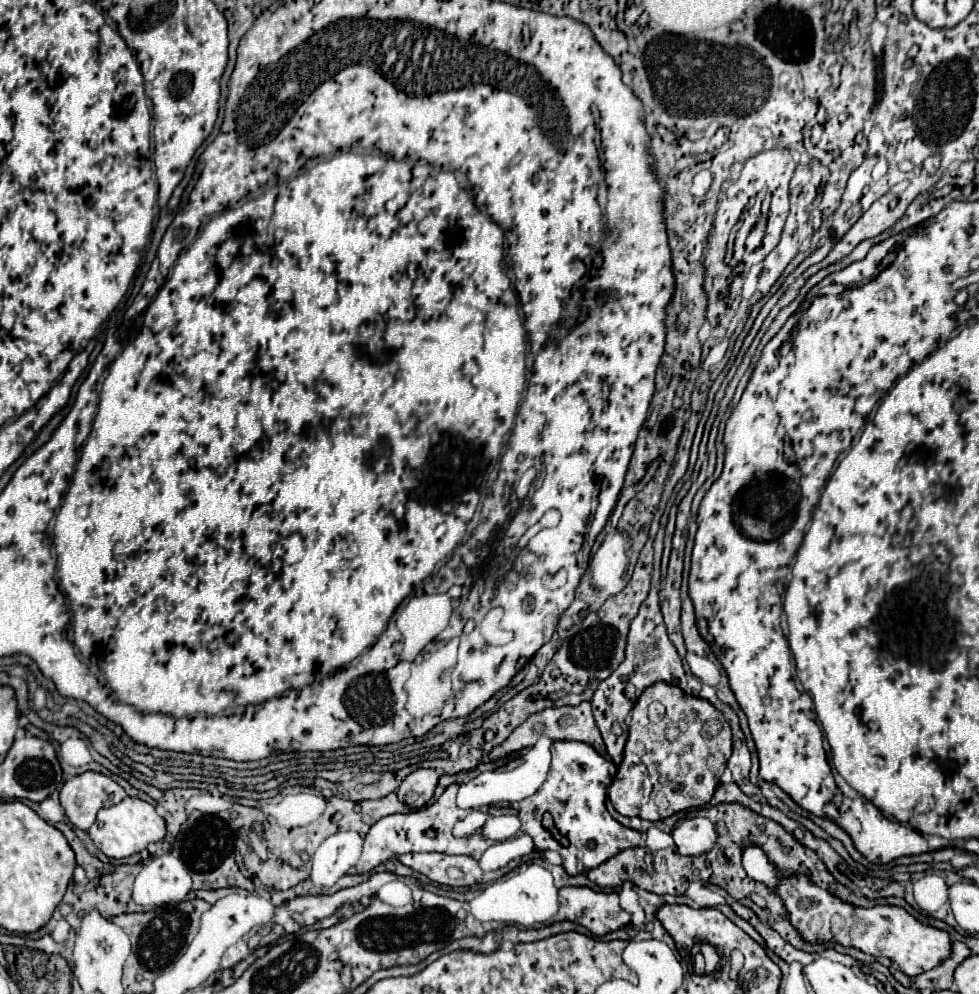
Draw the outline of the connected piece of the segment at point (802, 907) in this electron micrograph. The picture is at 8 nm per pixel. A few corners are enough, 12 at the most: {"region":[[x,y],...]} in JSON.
{"region":[[762,847],[742,867],[806,943],[884,955],[908,975],[950,953],[946,931],[898,905],[854,907]]}

